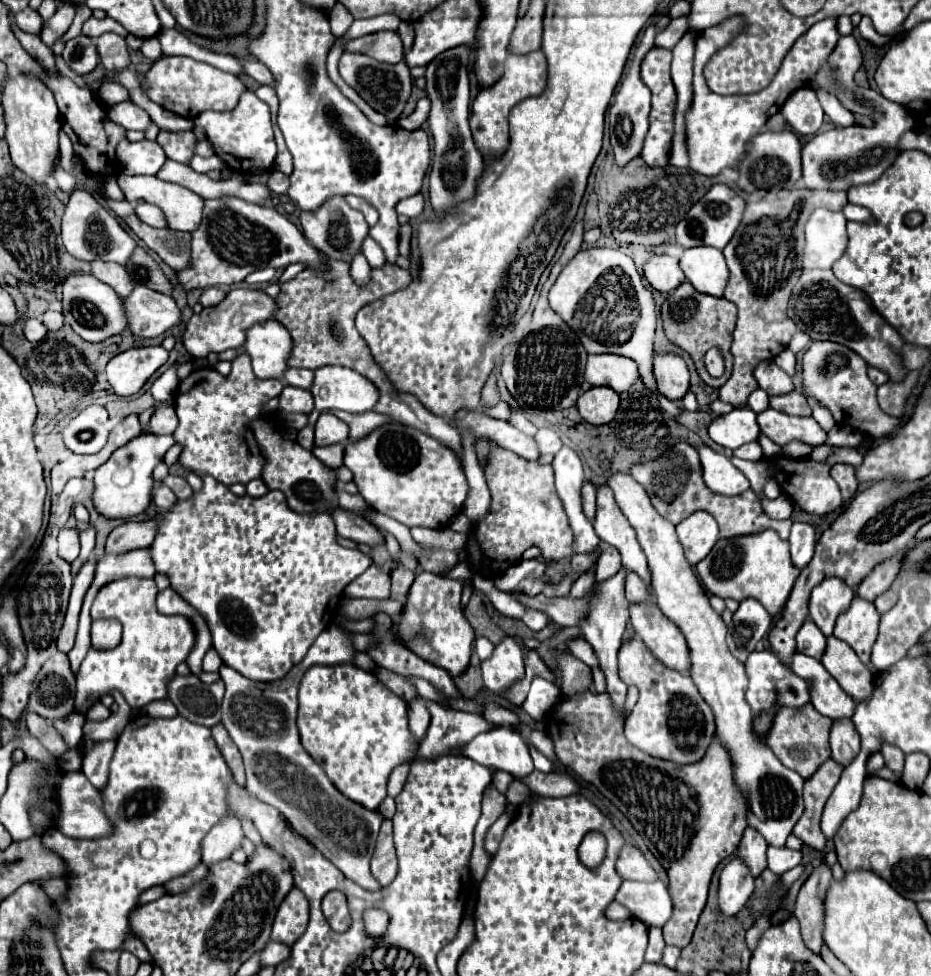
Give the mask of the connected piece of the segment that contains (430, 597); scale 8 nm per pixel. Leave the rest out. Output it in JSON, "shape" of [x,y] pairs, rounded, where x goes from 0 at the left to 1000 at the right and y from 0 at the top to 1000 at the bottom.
{"shape":[[[463,586],[448,588],[433,629],[429,631],[429,639],[424,641],[424,650],[431,658],[437,660],[439,666],[450,670],[454,676],[480,686],[487,695],[495,693],[506,674],[506,660],[510,656],[508,643],[495,625],[495,609],[499,602],[499,594],[489,594]]]}

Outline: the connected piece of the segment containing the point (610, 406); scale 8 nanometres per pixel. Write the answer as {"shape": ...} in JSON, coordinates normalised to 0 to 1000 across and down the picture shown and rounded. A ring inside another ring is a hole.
{"shape":[[[635,398],[626,402],[620,410],[620,420],[624,428],[637,436],[654,434],[661,428],[661,422],[665,418],[665,404],[661,404],[656,398]]]}

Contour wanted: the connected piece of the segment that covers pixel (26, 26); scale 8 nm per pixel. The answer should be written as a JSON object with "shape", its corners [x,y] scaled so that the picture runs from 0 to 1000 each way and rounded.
{"shape":[[[29,6],[27,10],[23,10],[23,12],[14,14],[14,16],[16,16],[18,27],[20,27],[25,33],[31,33],[31,35],[42,35],[42,33],[44,33],[46,18],[42,16],[40,10],[35,10],[35,8]]]}

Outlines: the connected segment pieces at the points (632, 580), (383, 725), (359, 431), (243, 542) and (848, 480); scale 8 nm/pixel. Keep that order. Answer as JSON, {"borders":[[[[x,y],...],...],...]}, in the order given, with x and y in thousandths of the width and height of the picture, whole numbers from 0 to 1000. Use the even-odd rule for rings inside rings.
{"borders":[[[[673,586],[673,590],[671,590],[671,613],[680,619],[693,617],[695,613],[699,613],[695,598],[682,586]]],[[[379,680],[334,682],[328,689],[321,703],[319,746],[328,768],[336,775],[336,779],[340,779],[340,783],[347,785],[362,809],[396,830],[405,830],[414,820],[420,789],[429,783],[446,779],[450,768],[450,758],[441,752],[437,742],[437,719],[424,713],[398,689],[392,689]]],[[[354,420],[362,428],[373,430],[375,434],[375,451],[386,451],[388,447],[394,447],[398,441],[407,439],[409,434],[420,432],[420,428],[411,426],[411,424],[403,424],[403,422],[392,422],[392,424],[375,424],[375,422]]],[[[216,488],[216,492],[218,492],[218,500],[214,504],[207,504],[205,510],[188,514],[186,523],[169,525],[164,529],[169,533],[169,547],[166,547],[164,557],[160,559],[160,568],[164,572],[164,578],[169,580],[169,588],[177,588],[184,596],[184,602],[220,633],[224,648],[227,648],[229,664],[237,672],[240,680],[248,682],[250,686],[255,686],[257,691],[261,691],[263,695],[270,695],[273,699],[300,697],[310,689],[310,684],[317,682],[317,676],[325,676],[325,672],[330,670],[330,666],[336,660],[336,656],[340,654],[340,650],[345,650],[349,645],[351,637],[356,639],[356,635],[360,633],[360,625],[362,625],[362,619],[364,619],[364,613],[366,613],[366,607],[371,605],[371,600],[377,594],[381,594],[386,588],[390,588],[390,584],[394,584],[401,578],[401,574],[398,574],[398,570],[390,568],[383,561],[375,564],[375,561],[368,561],[362,557],[360,537],[358,537],[356,527],[349,527],[349,525],[347,527],[319,527],[317,523],[310,523],[306,508],[300,502],[287,504],[285,508],[278,508],[278,510],[252,508],[246,500],[237,498],[237,494],[233,494],[231,490]]],[[[897,475],[893,480],[893,488],[895,492],[903,498],[903,506],[905,506],[905,518],[910,518],[916,508],[921,506],[921,490],[918,490],[918,480],[912,475]]]]}

